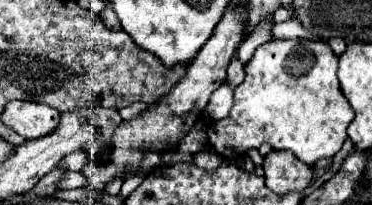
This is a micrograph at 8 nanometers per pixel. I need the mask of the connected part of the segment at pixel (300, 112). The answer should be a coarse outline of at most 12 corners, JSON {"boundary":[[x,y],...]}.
{"boundary":[[326,41],[256,49],[208,129],[236,159],[262,143],[314,165],[354,111]]}

